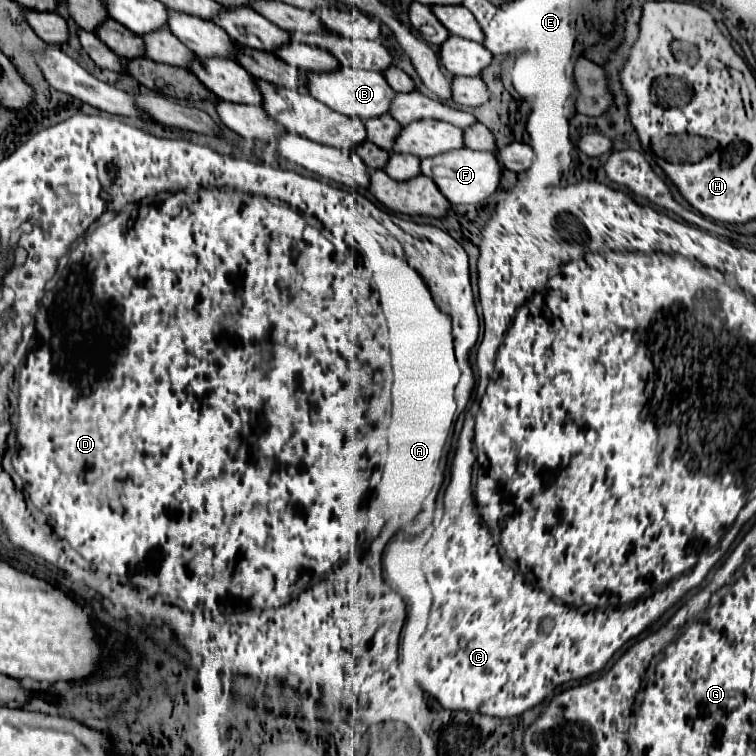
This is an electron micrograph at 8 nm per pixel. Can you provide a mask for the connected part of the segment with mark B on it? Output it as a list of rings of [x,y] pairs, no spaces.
[[[339,67],[335,71],[305,71],[303,85],[313,99],[325,103],[337,113],[355,115],[359,119],[369,119],[387,113],[387,103],[391,103],[391,95],[395,95],[395,91],[387,85],[381,73],[353,67]]]

